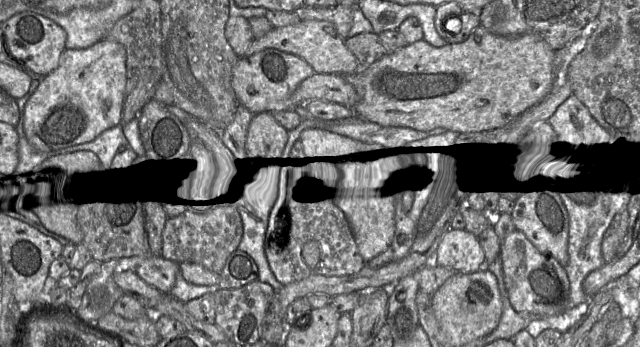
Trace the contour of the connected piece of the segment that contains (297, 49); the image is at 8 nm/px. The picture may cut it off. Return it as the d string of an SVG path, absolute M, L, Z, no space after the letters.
M304 20L294 25L272 28L263 37L253 38L243 57L248 57L264 49L276 49L303 59L312 66L314 73L353 75L360 67L356 57L344 43L344 39L338 35L331 22Z

